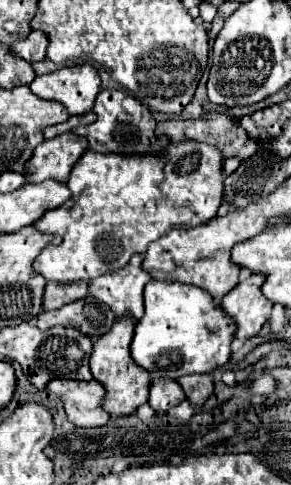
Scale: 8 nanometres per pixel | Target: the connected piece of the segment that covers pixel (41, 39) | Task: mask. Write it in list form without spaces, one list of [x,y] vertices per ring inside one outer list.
[[[32,30],[26,40],[22,42],[16,42],[14,44],[14,52],[18,52],[18,56],[22,56],[24,60],[28,62],[38,62],[38,60],[44,60],[44,52],[48,48],[48,36],[42,32],[42,30]]]

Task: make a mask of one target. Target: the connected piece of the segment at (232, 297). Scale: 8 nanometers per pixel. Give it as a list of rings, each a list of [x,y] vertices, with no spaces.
[[[250,274],[236,284],[220,302],[220,306],[236,320],[236,338],[256,336],[272,312],[272,302],[266,300],[260,286],[266,282],[264,274]]]

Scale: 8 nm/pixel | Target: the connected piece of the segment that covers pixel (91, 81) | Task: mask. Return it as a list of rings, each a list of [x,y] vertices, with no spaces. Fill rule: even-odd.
[[[92,64],[66,66],[56,72],[36,76],[30,84],[32,92],[44,100],[62,102],[70,114],[86,114],[92,110],[100,92],[100,76]]]

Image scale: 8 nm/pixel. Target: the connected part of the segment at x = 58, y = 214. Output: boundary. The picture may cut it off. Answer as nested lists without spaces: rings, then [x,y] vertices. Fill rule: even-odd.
[[[182,140],[182,144],[168,144],[162,152],[158,154],[114,154],[114,152],[106,152],[106,154],[98,154],[98,152],[92,152],[88,150],[72,168],[72,174],[70,174],[70,180],[66,182],[68,188],[72,190],[72,196],[74,200],[70,200],[70,204],[64,204],[62,208],[54,208],[54,212],[46,212],[46,216],[42,216],[42,220],[38,220],[38,224],[34,224],[40,232],[48,232],[48,234],[62,234],[64,236],[64,242],[60,246],[46,246],[40,256],[36,258],[34,262],[34,270],[38,274],[42,274],[46,280],[58,280],[58,282],[66,282],[66,280],[94,280],[106,272],[114,272],[122,266],[128,264],[130,256],[132,254],[144,254],[148,244],[162,238],[168,230],[172,228],[194,228],[194,226],[200,226],[204,224],[206,220],[210,220],[212,216],[216,216],[220,204],[222,204],[222,198],[224,198],[224,172],[222,172],[222,162],[224,162],[224,156],[222,156],[222,150],[216,148],[216,146],[210,146],[210,144],[204,144],[204,142],[196,142],[196,140]]]

